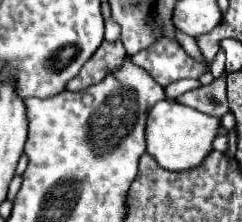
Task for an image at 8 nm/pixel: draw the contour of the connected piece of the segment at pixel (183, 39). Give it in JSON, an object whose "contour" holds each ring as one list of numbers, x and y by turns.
{"contour":[[177,30,177,40,183,44,185,52,187,52,191,58,195,58,195,60,199,62,204,62,204,57,201,56,201,52,199,52,199,46,197,46,197,40,195,40,195,38,189,38,187,34,181,34,181,32]]}

